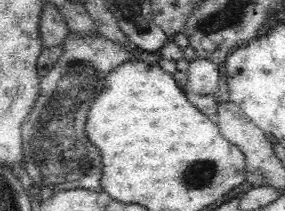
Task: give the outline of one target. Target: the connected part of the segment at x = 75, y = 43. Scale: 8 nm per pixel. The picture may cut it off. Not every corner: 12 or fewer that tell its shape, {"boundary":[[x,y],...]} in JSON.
{"boundary":[[70,32],[22,125],[26,169],[102,192],[86,113],[134,55]]}

